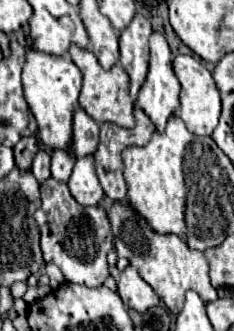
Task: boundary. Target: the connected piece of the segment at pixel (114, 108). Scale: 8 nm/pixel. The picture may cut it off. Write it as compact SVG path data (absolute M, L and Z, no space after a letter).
M70 47L70 57L76 63L76 67L82 71L82 91L80 91L80 107L98 123L116 123L120 127L134 127L134 101L128 93L130 79L124 73L120 65L114 65L110 71L104 71L98 63L98 59L88 51L80 47Z

